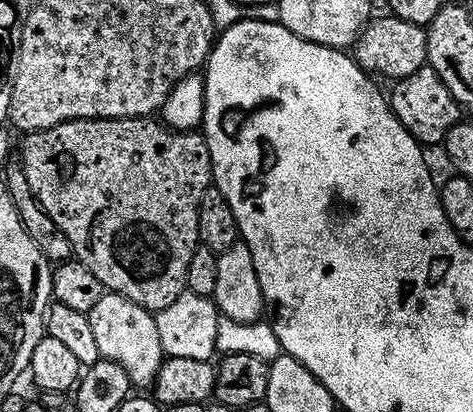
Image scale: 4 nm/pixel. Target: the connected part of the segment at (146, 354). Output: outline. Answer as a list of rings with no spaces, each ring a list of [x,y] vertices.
[[[106,292],[95,300],[88,313],[88,324],[95,334],[101,355],[121,366],[134,388],[152,388],[156,384],[158,373],[167,356],[163,349],[158,321],[152,312],[135,305],[125,295]]]

